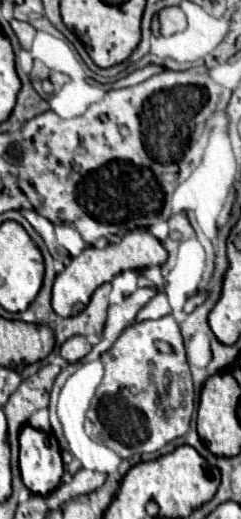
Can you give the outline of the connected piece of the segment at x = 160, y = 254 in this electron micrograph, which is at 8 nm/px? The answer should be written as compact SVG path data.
M134 230L132 234L126 234L118 244L110 244L102 250L98 248L86 248L80 256L72 258L72 262L60 272L54 280L54 290L52 290L52 308L58 316L68 318L72 316L74 304L88 304L92 292L106 284L112 282L114 276L126 272L126 270L144 270L150 266L162 266L168 258L168 252L164 246L146 230Z

